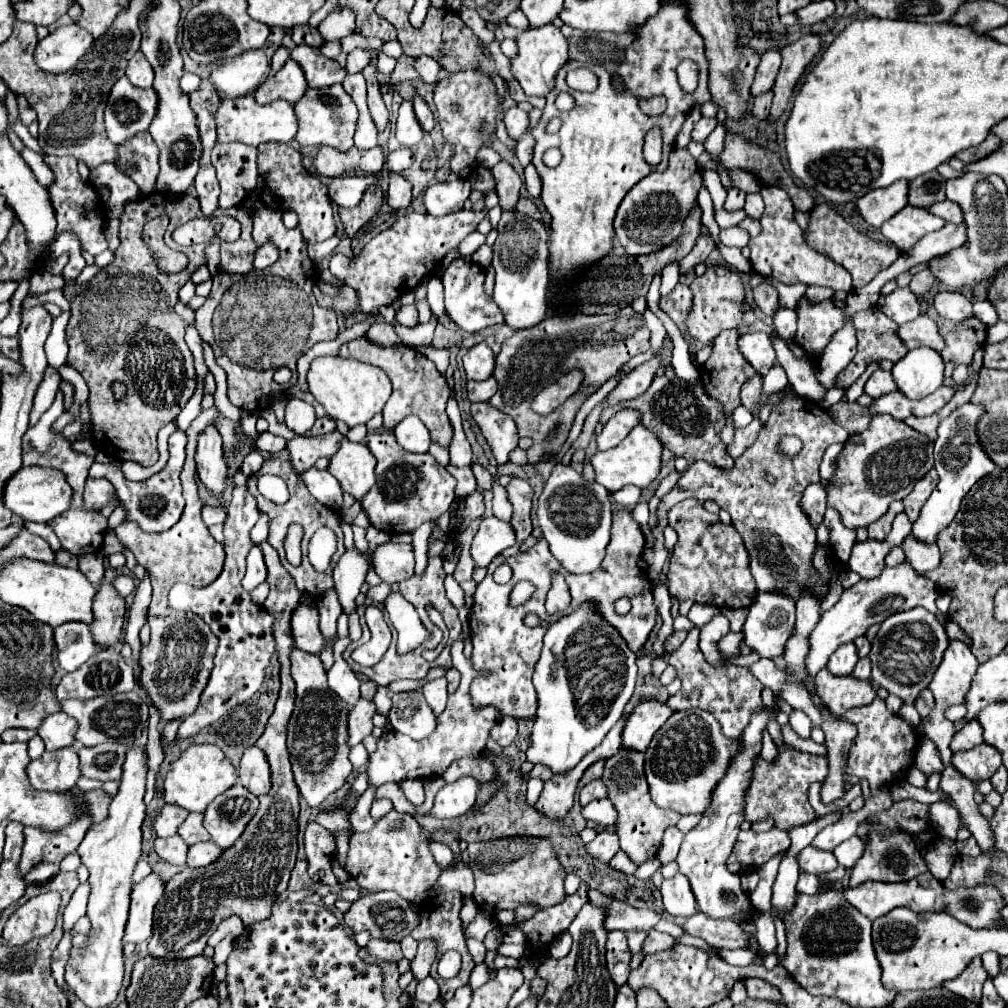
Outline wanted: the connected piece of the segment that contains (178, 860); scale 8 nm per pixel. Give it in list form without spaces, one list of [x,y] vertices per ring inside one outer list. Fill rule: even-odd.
[[[171,836],[171,838],[167,838],[167,840],[157,838],[157,840],[153,842],[153,848],[155,848],[155,852],[159,854],[159,858],[165,860],[167,864],[173,864],[173,866],[185,864],[187,844],[183,844],[183,838],[181,838],[181,836]]]

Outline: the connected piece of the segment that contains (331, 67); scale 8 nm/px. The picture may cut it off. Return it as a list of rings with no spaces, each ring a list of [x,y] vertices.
[[[295,46],[291,50],[291,58],[301,66],[309,88],[323,88],[337,82],[343,82],[347,72],[339,68],[339,64],[331,58],[325,58],[317,48]]]

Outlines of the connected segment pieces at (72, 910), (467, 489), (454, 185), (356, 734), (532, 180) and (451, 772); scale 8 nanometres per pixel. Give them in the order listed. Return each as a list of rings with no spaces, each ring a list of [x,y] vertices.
[[[85,882],[85,884],[81,884],[81,886],[75,890],[75,894],[73,894],[69,906],[67,906],[65,912],[63,912],[63,932],[71,932],[73,926],[75,926],[75,922],[85,914],[87,898],[89,898],[89,884]]]
[[[451,462],[447,464],[447,472],[451,476],[455,476],[457,480],[457,496],[469,496],[475,492],[477,484],[475,484],[475,476],[473,476],[473,470],[471,466],[453,466]]]
[[[451,178],[447,182],[433,184],[425,190],[423,204],[431,216],[445,216],[463,208],[463,202],[469,198],[471,184],[469,180]]]
[[[363,700],[353,706],[349,712],[349,744],[355,746],[359,744],[365,736],[371,734],[373,730],[373,714],[377,712],[377,706],[373,700]]]
[[[533,164],[525,166],[525,186],[527,186],[527,190],[529,190],[529,194],[533,198],[539,198],[539,194],[541,194],[541,180],[539,180],[539,174],[537,174]]]
[[[479,756],[479,758],[463,758],[453,762],[443,774],[441,778],[445,782],[453,782],[459,776],[475,776],[477,780],[483,782],[491,782],[491,776],[495,776],[495,766],[491,764],[491,760]]]

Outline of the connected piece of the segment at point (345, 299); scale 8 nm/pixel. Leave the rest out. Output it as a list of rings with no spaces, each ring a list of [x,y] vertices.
[[[313,286],[313,294],[321,306],[341,312],[345,318],[351,318],[351,316],[355,314],[355,308],[357,308],[357,296],[355,296],[355,290],[349,288],[349,286],[343,286],[337,298],[323,296],[321,290],[319,290],[317,286]]]

